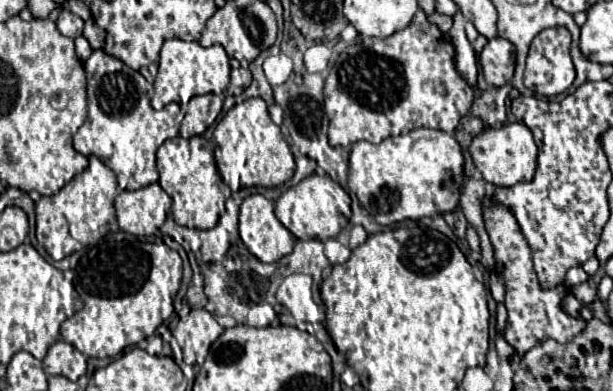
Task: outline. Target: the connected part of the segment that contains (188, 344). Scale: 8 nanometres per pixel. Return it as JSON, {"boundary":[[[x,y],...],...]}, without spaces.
{"boundary":[[[205,308],[191,310],[187,316],[179,320],[177,328],[172,331],[169,342],[172,357],[179,365],[203,364],[209,354],[211,344],[221,336],[223,328],[217,324],[215,316],[209,314]]]}

